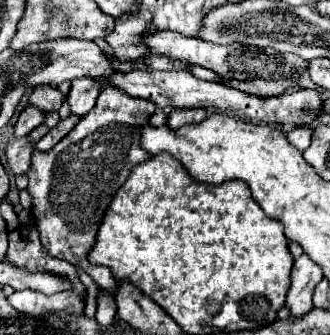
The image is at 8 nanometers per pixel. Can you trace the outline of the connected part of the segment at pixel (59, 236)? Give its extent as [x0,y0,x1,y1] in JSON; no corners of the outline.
[26,86,156,296]

